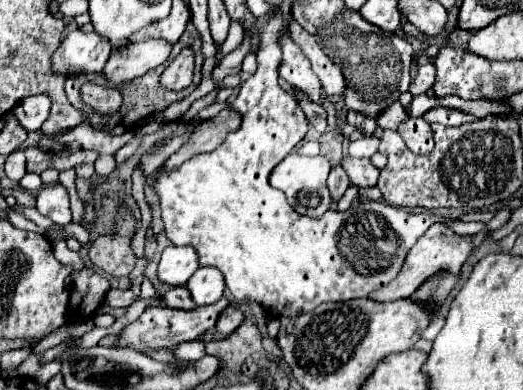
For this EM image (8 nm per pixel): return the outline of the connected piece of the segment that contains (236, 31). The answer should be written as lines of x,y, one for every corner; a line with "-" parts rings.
231,22
231,26
229,26
229,36
227,36
227,40
219,46
217,60
221,60
223,56
227,56
227,54
233,52
235,48
239,48
241,42
243,42
243,24
241,24
241,22

